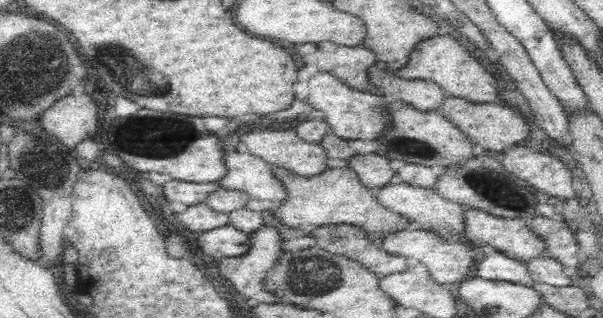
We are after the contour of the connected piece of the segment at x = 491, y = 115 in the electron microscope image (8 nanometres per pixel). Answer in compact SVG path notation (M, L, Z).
M449 95L443 102L443 106L439 108L439 112L459 125L463 132L471 136L476 145L479 144L485 149L497 152L509 150L529 139L529 134L531 134L531 120L525 111L519 106L504 103L503 100L470 101L460 96Z

